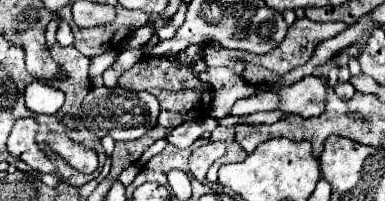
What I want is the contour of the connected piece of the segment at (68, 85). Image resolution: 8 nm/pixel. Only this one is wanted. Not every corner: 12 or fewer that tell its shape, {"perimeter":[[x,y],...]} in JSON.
{"perimeter":[[52,46],[66,70],[62,112],[78,114],[90,92],[90,58],[74,46]]}

